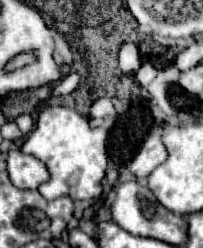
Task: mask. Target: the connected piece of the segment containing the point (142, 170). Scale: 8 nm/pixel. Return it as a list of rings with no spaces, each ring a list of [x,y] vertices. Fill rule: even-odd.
[[[152,133],[142,149],[138,151],[138,155],[130,161],[128,169],[136,175],[136,177],[148,177],[158,165],[162,165],[168,159],[168,149],[162,143],[162,137],[158,133]]]

